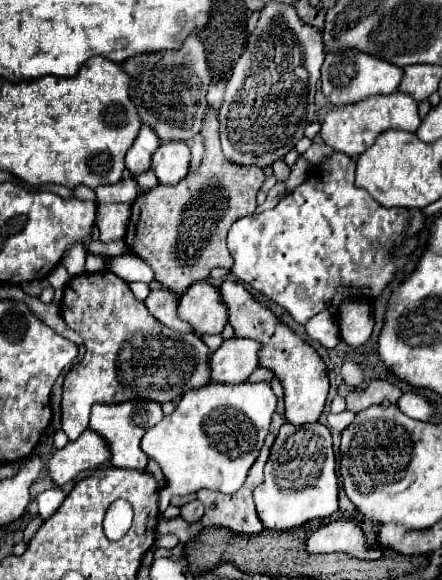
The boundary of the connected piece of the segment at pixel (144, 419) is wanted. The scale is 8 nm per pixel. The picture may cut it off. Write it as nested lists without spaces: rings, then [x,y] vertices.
[[[137,400],[137,402],[123,402],[123,404],[95,404],[91,408],[89,428],[105,440],[107,448],[111,450],[109,462],[115,468],[143,470],[147,466],[147,456],[143,454],[143,450],[139,446],[141,438],[143,438],[145,430],[155,426],[161,418],[163,418],[161,406],[151,400]]]

